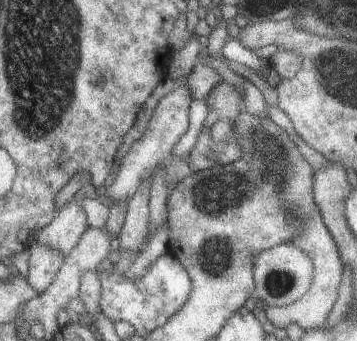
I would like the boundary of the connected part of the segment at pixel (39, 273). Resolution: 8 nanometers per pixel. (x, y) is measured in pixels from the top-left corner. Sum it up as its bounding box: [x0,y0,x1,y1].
[25,241,62,293]

